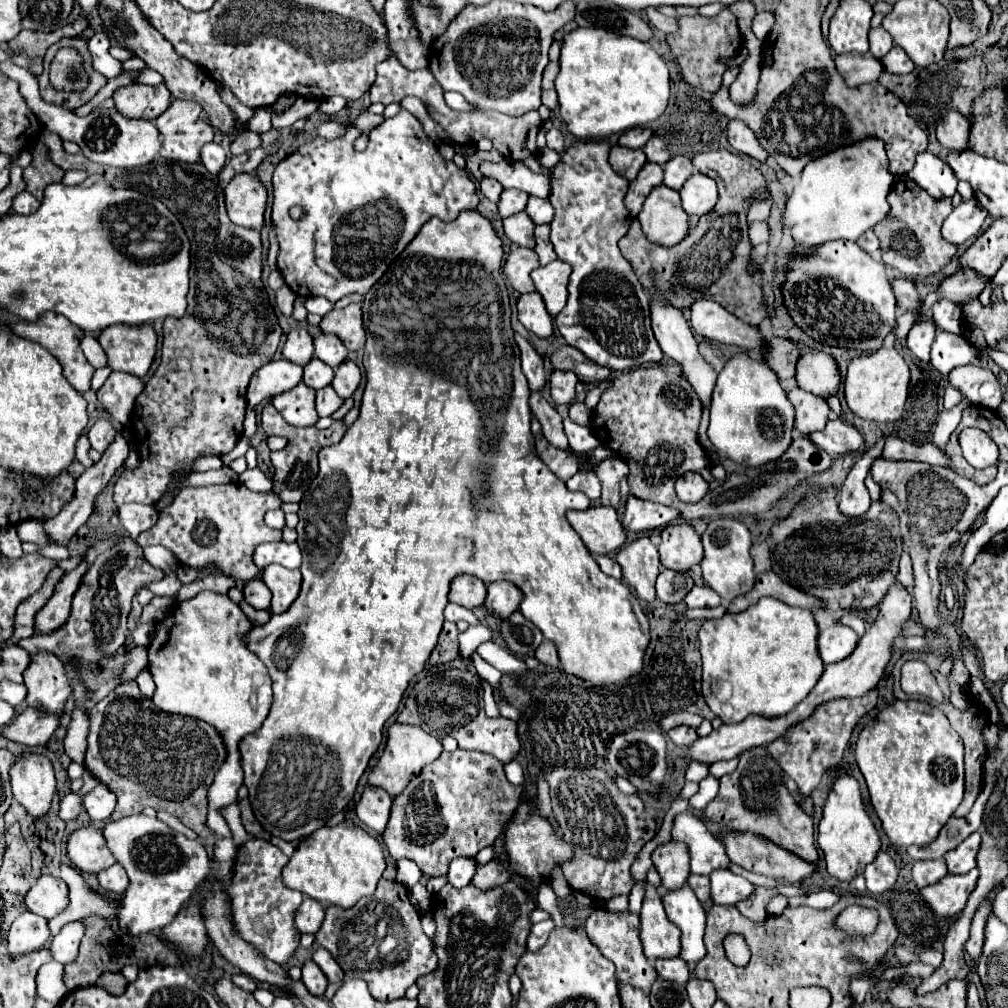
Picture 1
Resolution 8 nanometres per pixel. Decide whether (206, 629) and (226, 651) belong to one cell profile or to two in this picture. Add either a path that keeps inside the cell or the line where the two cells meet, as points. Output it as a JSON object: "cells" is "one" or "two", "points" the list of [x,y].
{"cells":"one","points":[[211,644]]}

